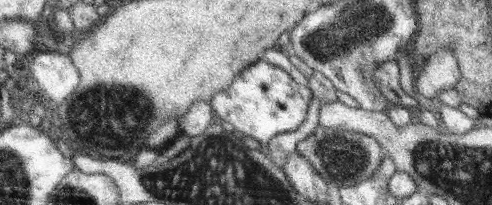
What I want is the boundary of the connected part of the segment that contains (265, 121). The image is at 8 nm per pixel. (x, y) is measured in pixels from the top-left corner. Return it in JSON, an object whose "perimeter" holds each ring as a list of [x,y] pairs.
{"perimeter":[[[261,58],[242,69],[234,77],[232,83],[224,88],[224,91],[218,91],[210,98],[209,104],[222,124],[255,139],[260,146],[266,146],[272,137],[279,133],[294,131],[306,119],[307,105],[312,96],[310,88],[298,86],[286,71],[270,65],[265,59]]]}

